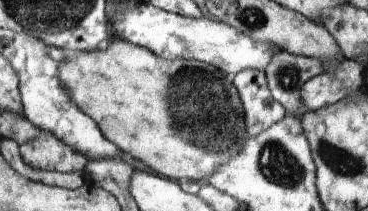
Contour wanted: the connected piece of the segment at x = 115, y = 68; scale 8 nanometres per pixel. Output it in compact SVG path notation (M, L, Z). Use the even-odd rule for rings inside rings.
M116 36L103 48L105 50L81 52L77 58L61 62L60 79L65 94L100 126L105 138L116 143L123 152L145 162L157 174L182 180L193 188L207 182L219 166L241 153L249 137L245 130L244 105L231 77L224 71L203 61L165 59Z

